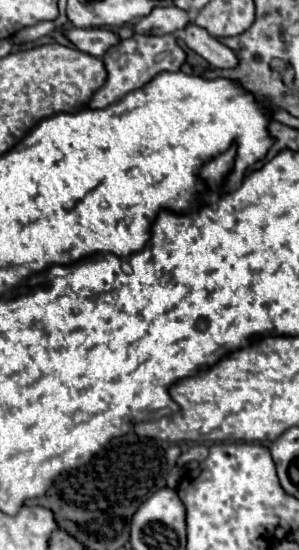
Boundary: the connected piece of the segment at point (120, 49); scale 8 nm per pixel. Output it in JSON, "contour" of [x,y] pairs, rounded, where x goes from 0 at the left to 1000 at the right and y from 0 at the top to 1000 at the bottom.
{"contour":[[[448,62],[428,73],[401,73],[381,80],[348,102],[341,113],[355,120],[361,142],[348,156],[308,175],[294,196],[334,200],[375,189],[375,182],[401,182],[401,175],[421,175],[428,167],[448,167],[455,160],[482,160],[482,153],[508,149],[535,131],[575,127],[595,131],[602,120],[622,113],[622,95],[595,84],[589,69],[575,62],[548,65],[502,65],[502,62]]]}

